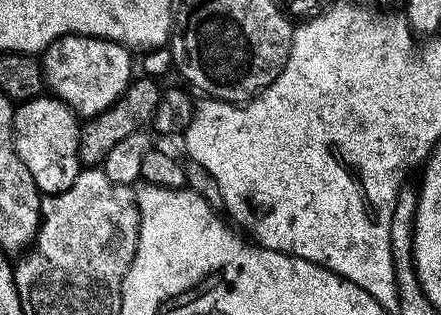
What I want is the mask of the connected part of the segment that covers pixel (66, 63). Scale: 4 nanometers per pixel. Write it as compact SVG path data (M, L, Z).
M66 34L45 50L40 61L49 93L67 102L75 114L87 119L107 110L128 89L132 81L130 57L131 51L118 42Z

